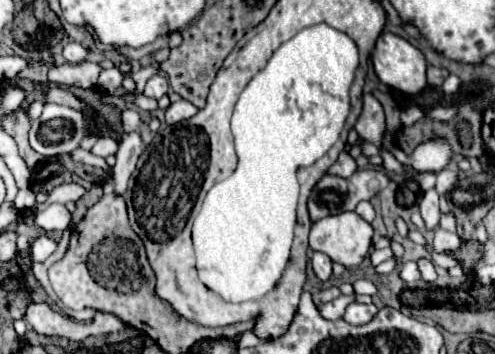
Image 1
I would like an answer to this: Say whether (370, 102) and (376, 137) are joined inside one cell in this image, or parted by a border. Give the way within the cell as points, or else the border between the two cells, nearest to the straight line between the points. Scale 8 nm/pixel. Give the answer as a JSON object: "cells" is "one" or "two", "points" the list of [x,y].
{"cells":"one","points":[[367,120]]}

